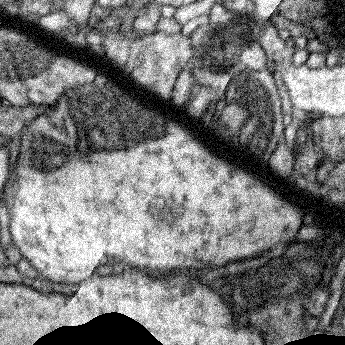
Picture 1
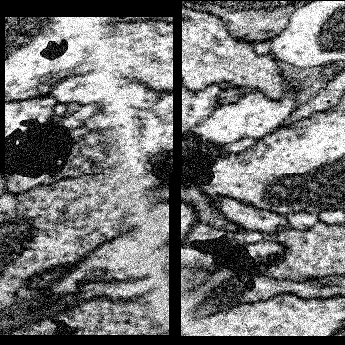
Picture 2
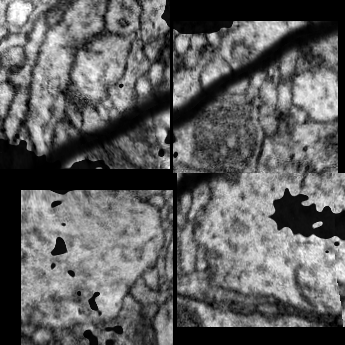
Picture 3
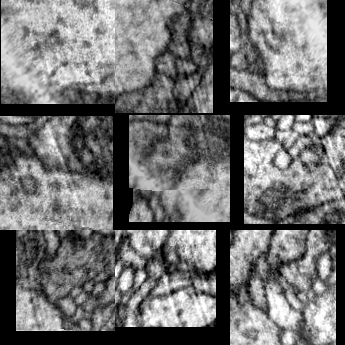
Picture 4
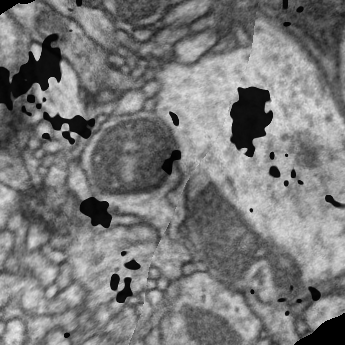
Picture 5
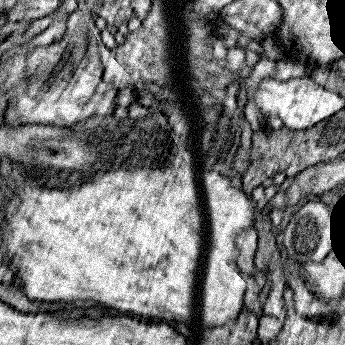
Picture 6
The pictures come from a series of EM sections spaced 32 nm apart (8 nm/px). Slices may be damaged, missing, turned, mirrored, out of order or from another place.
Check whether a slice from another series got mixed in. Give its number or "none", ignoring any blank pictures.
2

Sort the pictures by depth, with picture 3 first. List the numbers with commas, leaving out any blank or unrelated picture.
3, 4, 6, 5, 1

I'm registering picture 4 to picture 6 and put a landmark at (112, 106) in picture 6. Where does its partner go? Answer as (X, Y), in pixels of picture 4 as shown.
(279, 343)

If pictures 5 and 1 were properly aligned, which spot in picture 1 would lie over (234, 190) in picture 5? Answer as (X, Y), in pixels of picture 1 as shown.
(148, 153)

